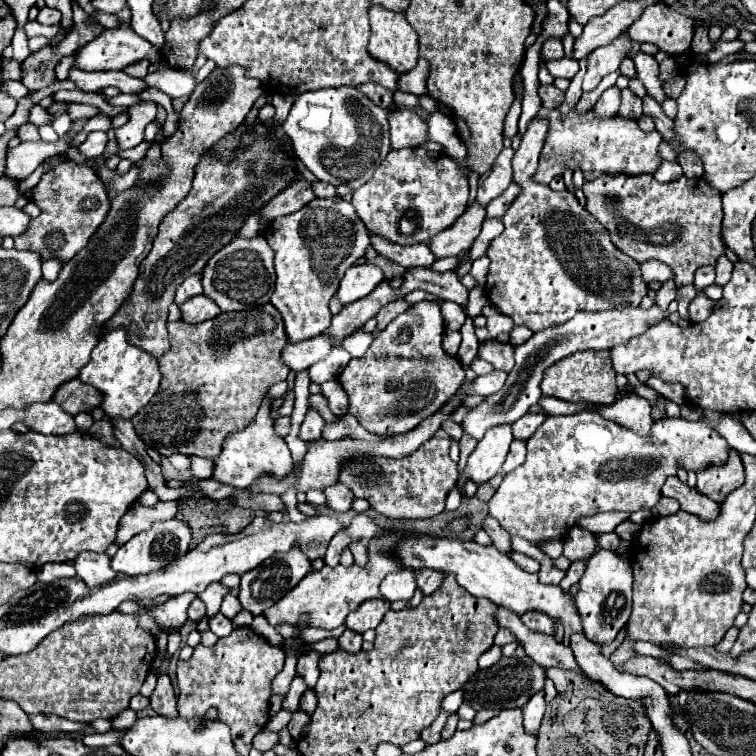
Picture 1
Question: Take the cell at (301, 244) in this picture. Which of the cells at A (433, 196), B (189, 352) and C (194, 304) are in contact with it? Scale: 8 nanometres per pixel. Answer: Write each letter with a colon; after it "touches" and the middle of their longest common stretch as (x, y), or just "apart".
A: touches (360, 218)
B: touches (282, 320)
C: apart

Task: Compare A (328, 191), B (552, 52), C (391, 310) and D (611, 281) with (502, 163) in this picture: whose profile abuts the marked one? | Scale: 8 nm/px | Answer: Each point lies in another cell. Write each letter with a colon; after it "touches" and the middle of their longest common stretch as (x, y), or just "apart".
A: apart
B: apart
C: apart
D: touches (511, 166)

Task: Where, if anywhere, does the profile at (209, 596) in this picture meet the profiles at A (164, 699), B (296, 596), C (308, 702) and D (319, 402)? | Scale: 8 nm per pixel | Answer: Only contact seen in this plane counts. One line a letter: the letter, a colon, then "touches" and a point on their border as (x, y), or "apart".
A: apart
B: apart
C: apart
D: apart

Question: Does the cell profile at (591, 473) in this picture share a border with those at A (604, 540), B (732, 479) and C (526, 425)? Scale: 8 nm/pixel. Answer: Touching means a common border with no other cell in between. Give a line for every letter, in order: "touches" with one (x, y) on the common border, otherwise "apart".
A: apart
B: touches (710, 463)
C: touches (537, 428)

